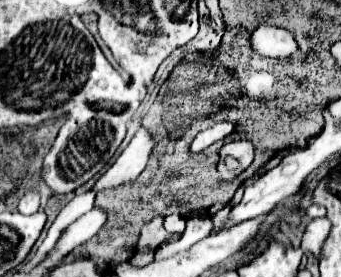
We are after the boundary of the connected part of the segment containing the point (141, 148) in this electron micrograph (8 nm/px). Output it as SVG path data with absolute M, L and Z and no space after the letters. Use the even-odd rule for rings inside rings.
M140 127L128 147L118 155L114 165L94 183L92 191L98 193L104 189L116 189L126 183L134 183L138 175L146 169L148 159L154 151L154 143L154 135L146 127Z

